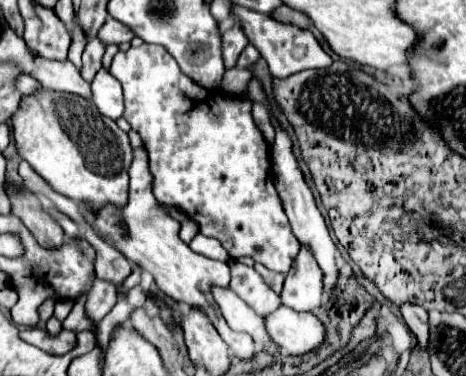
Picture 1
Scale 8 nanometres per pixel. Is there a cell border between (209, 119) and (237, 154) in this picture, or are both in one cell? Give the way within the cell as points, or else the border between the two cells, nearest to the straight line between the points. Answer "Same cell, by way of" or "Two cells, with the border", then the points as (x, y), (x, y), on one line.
Same cell, by way of (238, 149)

